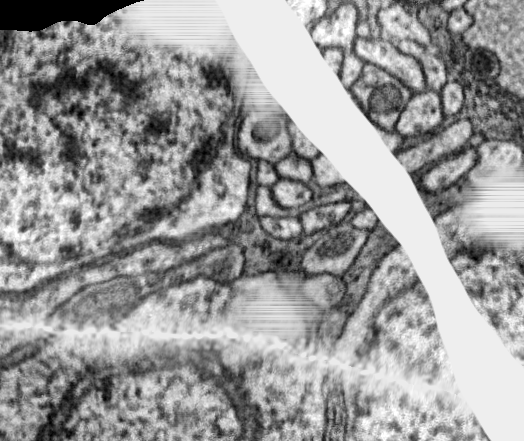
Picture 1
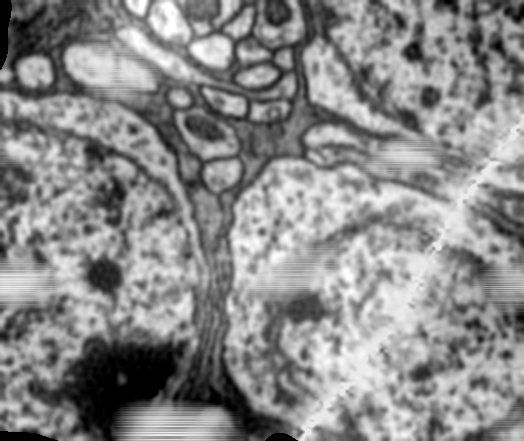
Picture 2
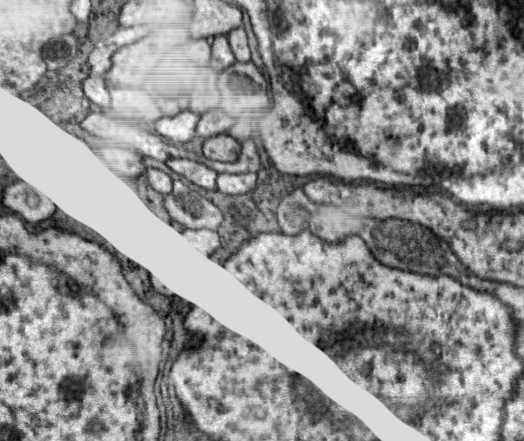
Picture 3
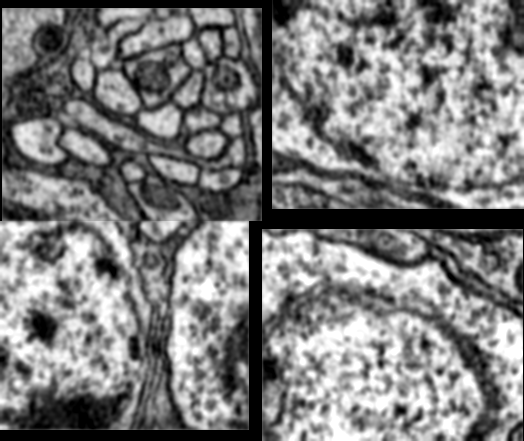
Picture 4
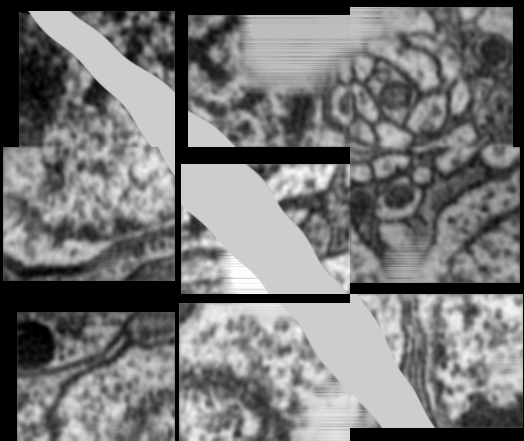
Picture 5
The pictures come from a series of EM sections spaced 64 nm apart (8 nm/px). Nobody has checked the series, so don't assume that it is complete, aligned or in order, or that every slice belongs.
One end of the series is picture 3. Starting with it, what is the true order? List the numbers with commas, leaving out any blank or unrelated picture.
3, 5, 1, 4, 2

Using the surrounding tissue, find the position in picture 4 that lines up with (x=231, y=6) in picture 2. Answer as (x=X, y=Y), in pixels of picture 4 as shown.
(x=176, y=72)

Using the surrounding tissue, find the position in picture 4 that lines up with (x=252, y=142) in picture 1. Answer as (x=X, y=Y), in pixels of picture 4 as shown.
(x=244, y=95)

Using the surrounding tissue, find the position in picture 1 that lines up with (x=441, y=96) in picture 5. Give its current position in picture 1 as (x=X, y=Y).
(x=431, y=103)

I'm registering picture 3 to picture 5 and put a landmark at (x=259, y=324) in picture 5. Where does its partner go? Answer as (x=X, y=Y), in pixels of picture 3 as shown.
(x=305, y=264)

